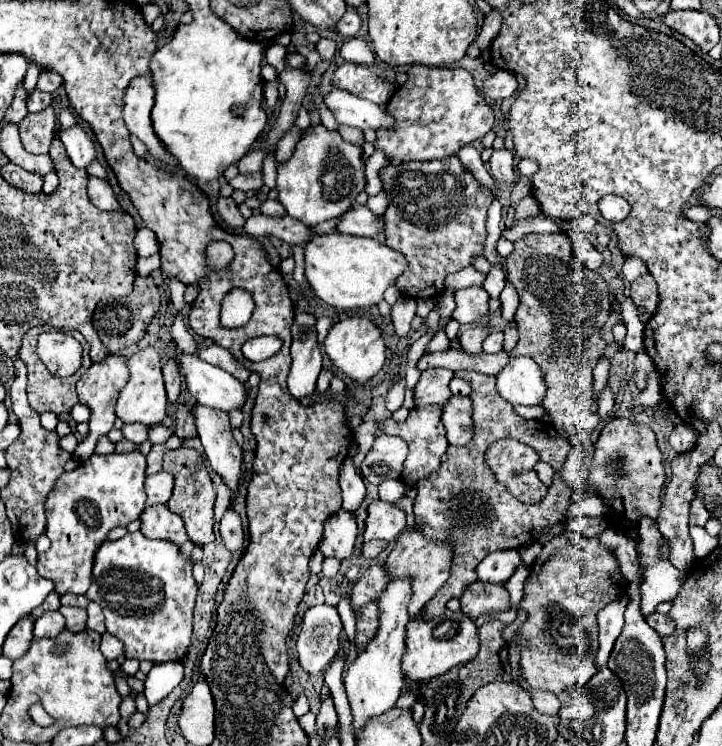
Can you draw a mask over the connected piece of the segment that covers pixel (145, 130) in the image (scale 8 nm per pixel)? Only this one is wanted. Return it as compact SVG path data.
M152 73L146 75L138 75L130 81L126 95L124 95L124 121L130 133L134 133L136 137L140 137L148 151L168 163L168 165L178 165L178 161L166 151L164 145L160 145L160 139L156 137L154 129L152 129L152 119L150 119L150 111L154 105L154 81L152 81Z

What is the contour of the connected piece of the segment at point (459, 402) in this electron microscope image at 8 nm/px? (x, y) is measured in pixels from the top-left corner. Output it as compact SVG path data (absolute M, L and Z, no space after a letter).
M450 397L450 401L442 409L442 423L444 423L446 439L450 445L466 445L472 437L470 399Z

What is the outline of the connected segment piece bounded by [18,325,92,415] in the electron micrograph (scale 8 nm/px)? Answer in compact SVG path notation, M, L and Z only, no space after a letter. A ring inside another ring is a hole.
M49 325L33 327L27 331L22 337L22 345L18 357L28 365L28 401L30 401L30 407L36 409L38 413L52 411L52 413L60 415L60 413L68 413L68 411L72 409L72 405L78 403L78 397L76 397L76 383L78 383L78 379L80 379L80 373L84 373L84 371L92 365L92 361L90 361L90 355L88 355L90 347L88 347L86 339L84 339L80 332L72 331L70 334L84 347L84 351L82 351L82 367L80 367L80 371L76 371L76 375L72 375L72 377L54 377L54 375L51 375L36 354L38 336L43 332L49 331L52 331L52 327Z

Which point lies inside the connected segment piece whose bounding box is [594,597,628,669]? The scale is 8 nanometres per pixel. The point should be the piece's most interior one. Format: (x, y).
(611, 619)

